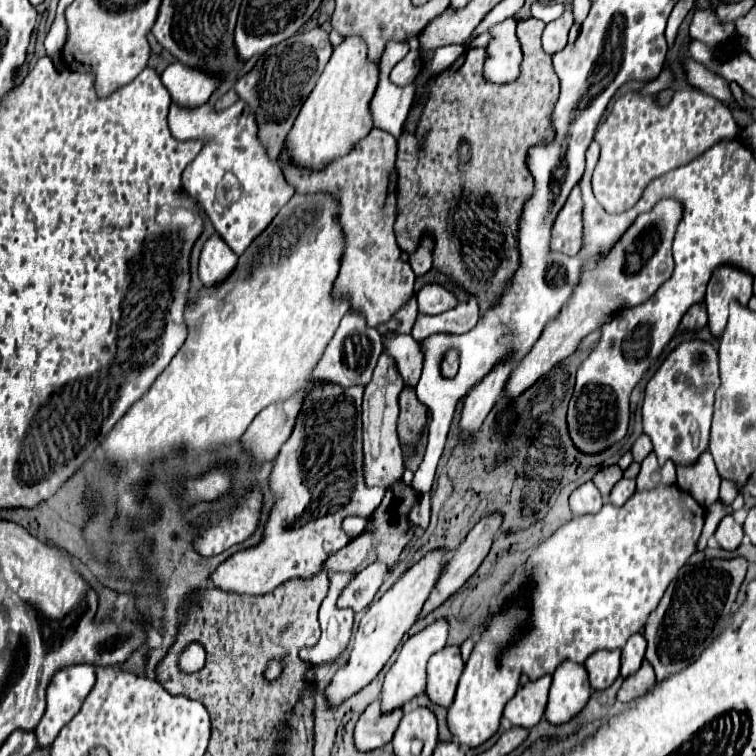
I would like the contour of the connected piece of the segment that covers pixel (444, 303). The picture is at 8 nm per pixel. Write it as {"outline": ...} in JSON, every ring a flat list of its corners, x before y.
{"outline":[[427,283,417,291,419,311,427,311,429,315,437,315,449,311,457,305,457,297,439,283]]}

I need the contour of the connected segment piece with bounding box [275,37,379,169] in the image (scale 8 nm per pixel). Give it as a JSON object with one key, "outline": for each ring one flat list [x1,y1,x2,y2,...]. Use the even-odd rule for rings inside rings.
{"outline":[[359,37,343,39,343,43,335,47,315,89,303,103,285,139,283,153,275,159,275,163,281,169,285,165,323,167,323,163,331,163,331,159,347,155,347,151,351,151,351,147,359,139,363,139,373,127,367,107,375,93,377,81,379,81,379,67,367,61,365,43]]}

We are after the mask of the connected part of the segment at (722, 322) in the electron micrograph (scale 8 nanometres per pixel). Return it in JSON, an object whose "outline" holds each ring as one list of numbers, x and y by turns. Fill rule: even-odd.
{"outline":[[719,265,707,285,707,311,709,311,709,327,715,337,719,337,727,325,729,301,737,299,747,305,753,293,753,275,741,271,739,267]]}

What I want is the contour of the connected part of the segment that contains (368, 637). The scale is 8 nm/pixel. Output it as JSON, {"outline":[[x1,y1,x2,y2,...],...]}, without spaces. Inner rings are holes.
{"outline":[[443,549,429,551,425,555,425,559,419,559,415,565,411,565,391,585,391,589,367,609,367,613,363,615,359,629,355,633,355,645,353,645,353,651,349,655,347,665,335,673,335,677,331,679,331,685,325,691,331,705,337,705,343,699,351,697,353,693,357,693,359,689,363,689,383,669,383,665,393,655,395,647,401,643,403,635,417,621,429,593,435,589,435,583,439,581,439,575,443,573,443,567,445,567,445,555,447,555,447,551,443,551]]}

